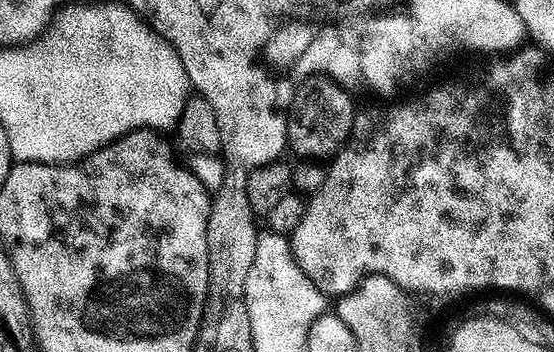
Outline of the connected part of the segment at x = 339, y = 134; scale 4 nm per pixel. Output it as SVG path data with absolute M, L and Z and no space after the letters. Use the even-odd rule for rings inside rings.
M320 73L306 79L293 94L293 106L288 110L288 146L309 161L325 161L336 155L353 127L355 106L349 95L352 94L341 84Z

